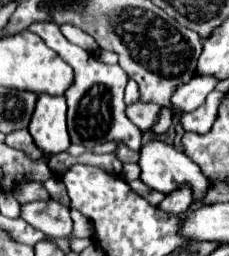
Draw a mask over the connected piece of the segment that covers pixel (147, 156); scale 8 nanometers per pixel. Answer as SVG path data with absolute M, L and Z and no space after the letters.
M150 142L140 150L140 180L164 194L170 194L180 184L192 186L192 202L200 202L208 192L208 178L182 152L164 142Z

